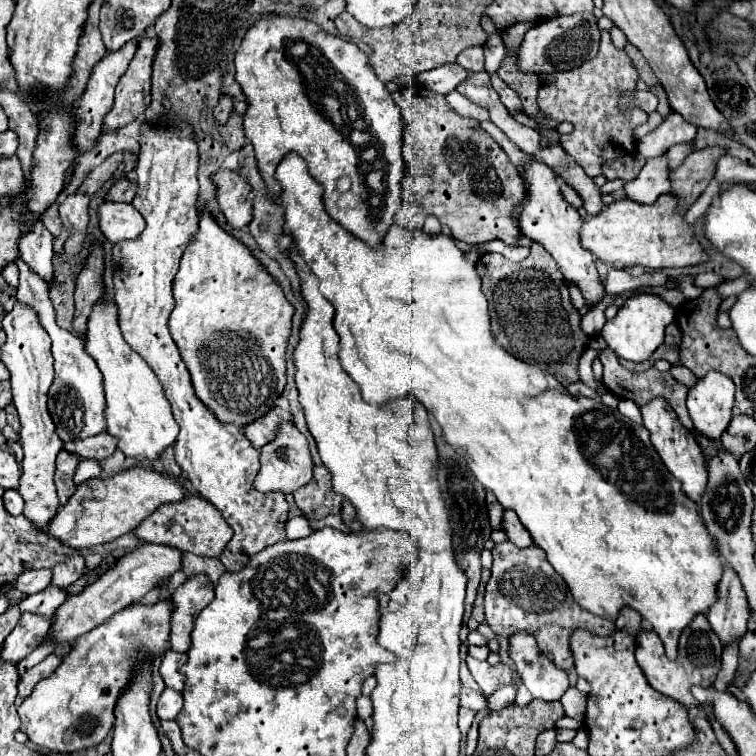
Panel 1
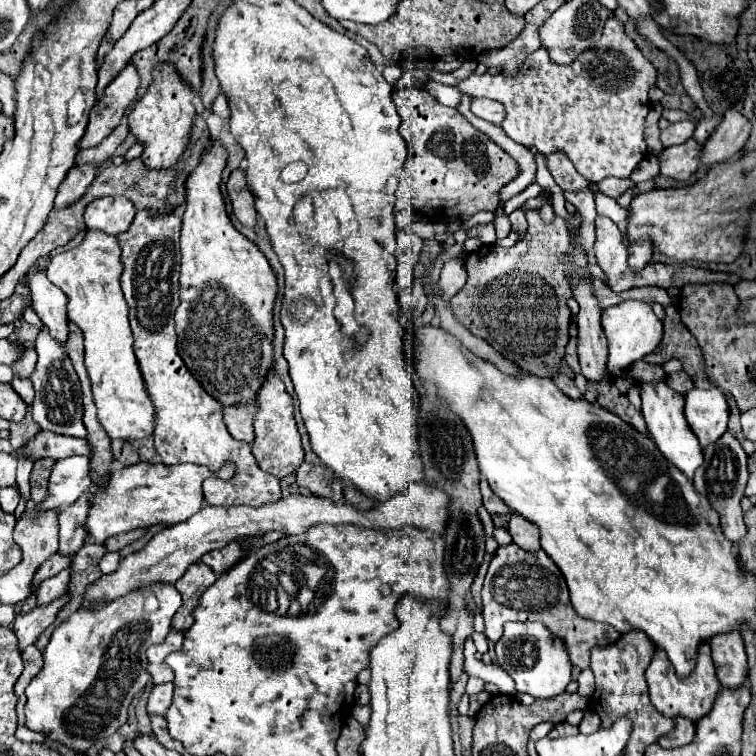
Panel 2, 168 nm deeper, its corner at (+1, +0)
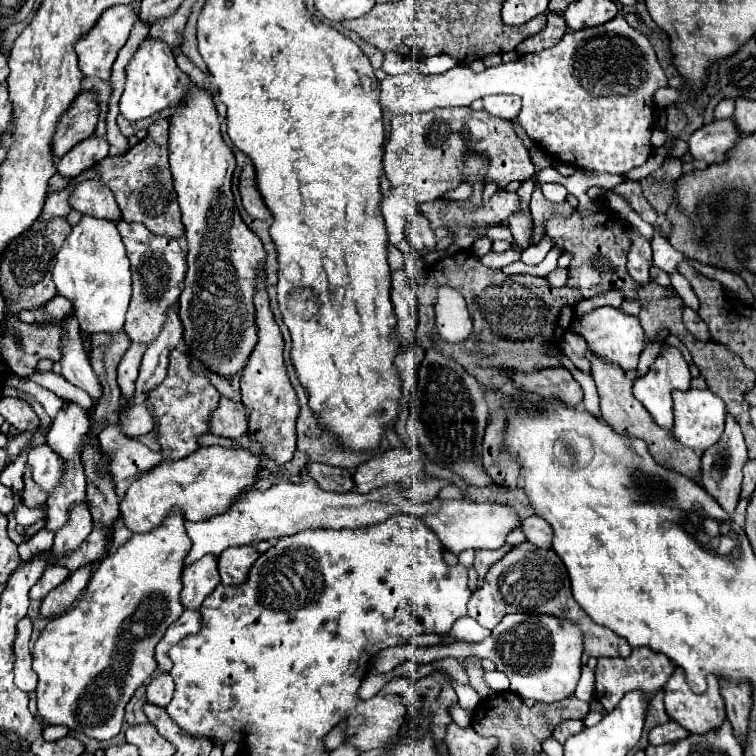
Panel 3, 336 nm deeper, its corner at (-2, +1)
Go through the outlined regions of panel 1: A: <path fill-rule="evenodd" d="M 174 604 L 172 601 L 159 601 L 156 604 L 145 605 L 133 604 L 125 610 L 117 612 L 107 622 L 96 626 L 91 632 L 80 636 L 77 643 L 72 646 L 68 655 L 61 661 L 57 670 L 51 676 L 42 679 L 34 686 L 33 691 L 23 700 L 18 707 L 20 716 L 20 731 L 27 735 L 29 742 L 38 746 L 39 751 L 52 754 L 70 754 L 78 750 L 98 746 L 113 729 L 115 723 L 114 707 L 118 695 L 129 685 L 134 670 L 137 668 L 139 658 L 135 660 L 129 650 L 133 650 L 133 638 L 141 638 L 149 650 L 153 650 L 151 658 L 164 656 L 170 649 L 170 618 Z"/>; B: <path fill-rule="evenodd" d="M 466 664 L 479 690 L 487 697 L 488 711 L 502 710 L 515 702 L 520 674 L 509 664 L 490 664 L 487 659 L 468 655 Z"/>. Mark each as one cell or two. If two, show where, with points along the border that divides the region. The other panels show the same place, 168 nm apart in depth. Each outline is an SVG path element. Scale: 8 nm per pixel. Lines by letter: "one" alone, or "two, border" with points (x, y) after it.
A: one
B: two, border (514, 670), (511, 674), (510, 682), (500, 685), (487, 697)

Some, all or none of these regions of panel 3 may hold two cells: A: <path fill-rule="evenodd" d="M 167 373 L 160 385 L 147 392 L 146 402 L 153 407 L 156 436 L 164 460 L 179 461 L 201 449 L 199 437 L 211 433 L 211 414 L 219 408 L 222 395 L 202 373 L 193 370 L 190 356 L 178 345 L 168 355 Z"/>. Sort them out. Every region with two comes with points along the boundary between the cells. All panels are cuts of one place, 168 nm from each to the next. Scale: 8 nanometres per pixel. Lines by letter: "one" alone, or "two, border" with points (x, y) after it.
A: one

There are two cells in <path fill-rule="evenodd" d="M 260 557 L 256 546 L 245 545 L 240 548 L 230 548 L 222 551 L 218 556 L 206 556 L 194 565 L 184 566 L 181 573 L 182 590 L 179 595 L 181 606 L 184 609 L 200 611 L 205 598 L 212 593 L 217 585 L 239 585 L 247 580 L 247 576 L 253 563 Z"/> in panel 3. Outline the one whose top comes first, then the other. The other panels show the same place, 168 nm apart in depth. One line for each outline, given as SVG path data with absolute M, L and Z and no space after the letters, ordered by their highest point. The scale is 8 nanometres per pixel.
M253 545L222 551L217 559L221 584L239 585L245 582L251 566L258 557L260 557L259 550Z
M206 556L194 565L184 566L181 573L182 590L179 595L184 609L200 611L205 598L221 584L218 556Z

